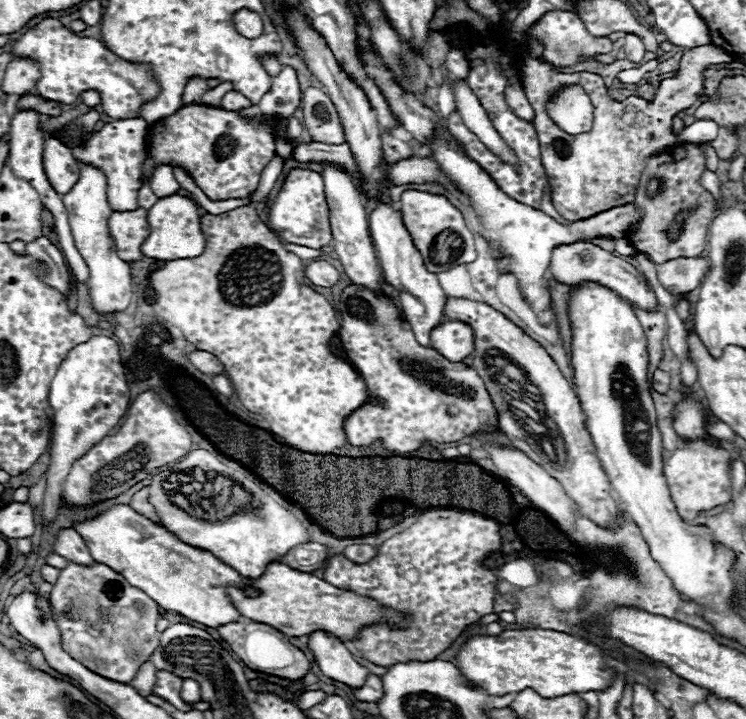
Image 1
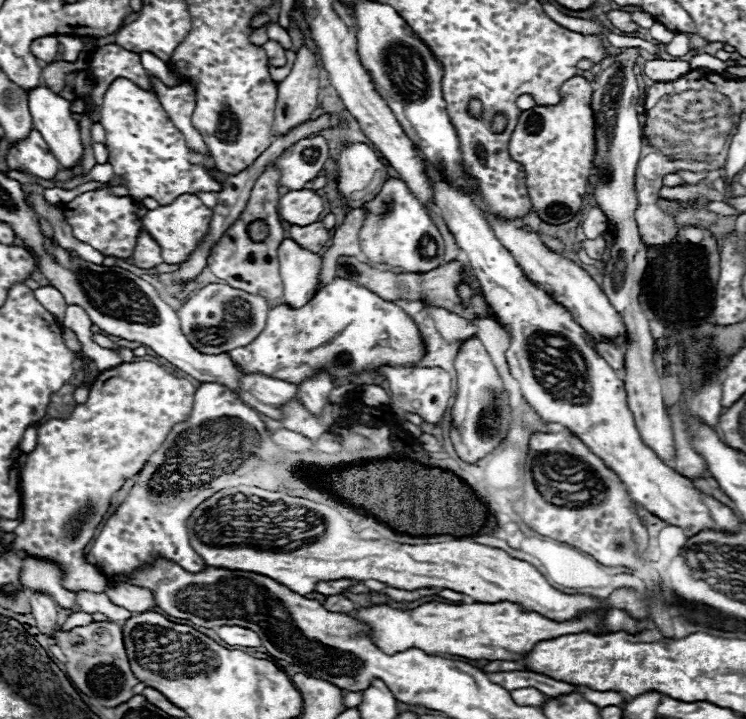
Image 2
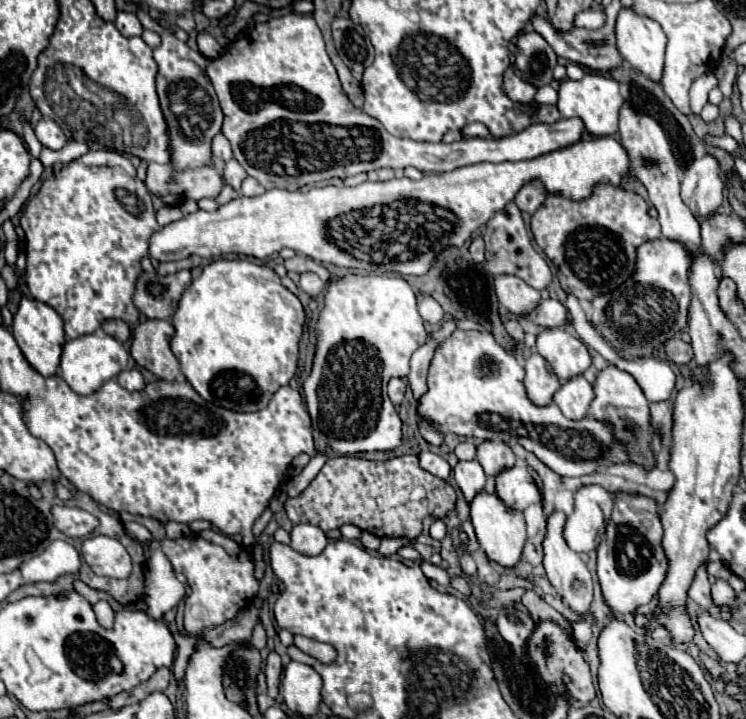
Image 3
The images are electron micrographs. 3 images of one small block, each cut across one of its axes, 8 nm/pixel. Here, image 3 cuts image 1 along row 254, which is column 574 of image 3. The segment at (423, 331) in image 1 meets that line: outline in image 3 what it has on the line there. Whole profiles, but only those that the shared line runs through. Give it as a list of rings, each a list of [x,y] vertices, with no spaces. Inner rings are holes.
[[[584,376],[570,378],[554,394],[554,404],[570,420],[582,420],[588,414],[590,400],[594,400],[594,390]]]

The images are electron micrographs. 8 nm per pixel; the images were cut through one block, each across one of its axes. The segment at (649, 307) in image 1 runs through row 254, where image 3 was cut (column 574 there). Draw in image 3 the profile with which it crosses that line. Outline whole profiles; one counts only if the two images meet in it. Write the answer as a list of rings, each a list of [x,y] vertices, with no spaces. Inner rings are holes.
[[[554,512],[548,518],[546,538],[544,538],[544,568],[546,568],[550,584],[556,588],[562,602],[576,616],[584,616],[588,612],[588,608],[590,608],[590,602],[592,602],[592,576],[590,576],[586,564],[582,562],[582,558],[574,550],[568,548],[568,544],[564,540],[564,534],[562,534],[564,522],[566,522],[566,516],[562,512]]]

